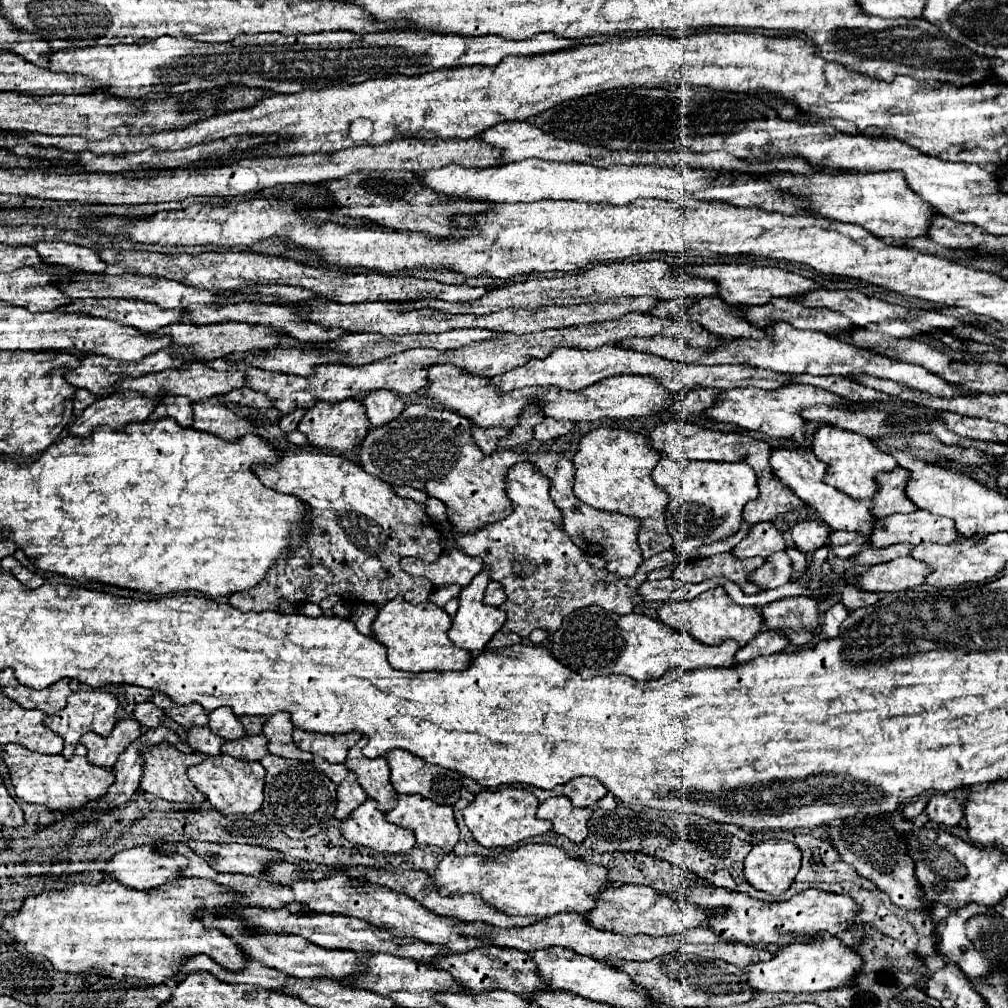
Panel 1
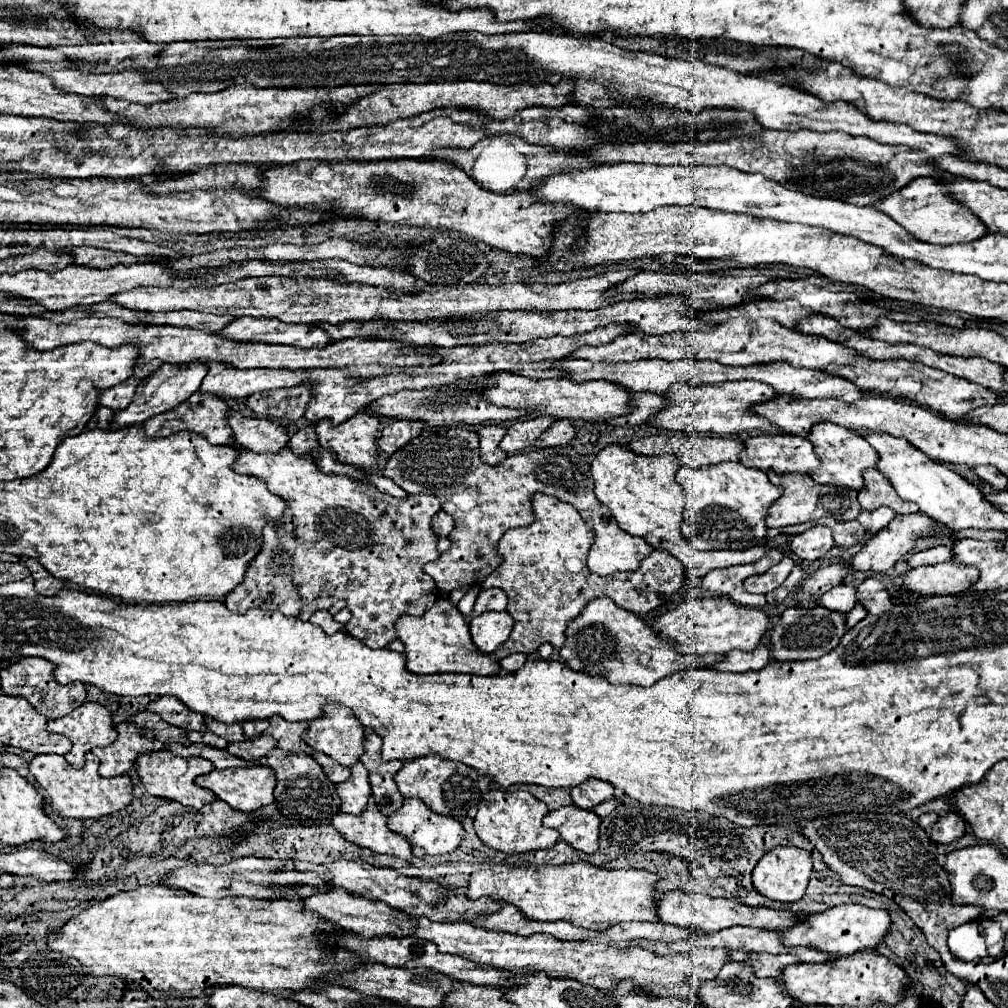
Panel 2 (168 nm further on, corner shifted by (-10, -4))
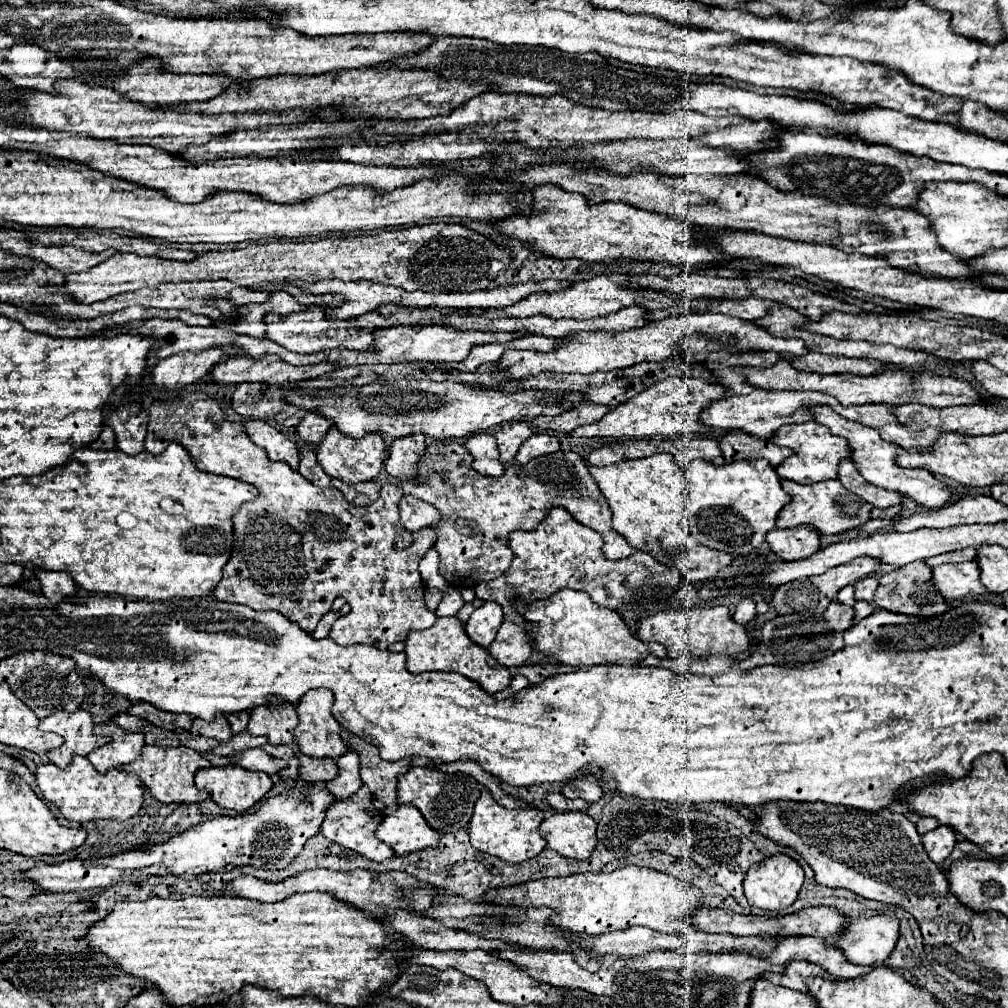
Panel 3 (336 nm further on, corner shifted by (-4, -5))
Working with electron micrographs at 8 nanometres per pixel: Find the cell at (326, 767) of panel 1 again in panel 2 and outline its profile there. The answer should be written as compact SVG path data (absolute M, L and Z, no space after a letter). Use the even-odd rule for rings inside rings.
M312 751L312 757L322 765L324 773L328 775L328 779L330 779L332 783L344 783L344 781L350 777L350 769L342 767L342 765L336 763L334 759L330 759L328 755L318 753L318 751Z

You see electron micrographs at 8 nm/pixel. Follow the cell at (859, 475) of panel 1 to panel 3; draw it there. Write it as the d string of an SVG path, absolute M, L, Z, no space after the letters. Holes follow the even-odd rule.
M816 422L788 424L788 426L780 428L780 432L776 432L776 436L772 436L772 442L792 448L792 456L788 456L788 460L784 460L784 464L776 466L776 474L780 478L794 480L798 484L814 484L814 482L822 482L822 480L830 480L830 478L836 480L838 462L842 458L850 458L850 454L852 454L848 450L848 444L840 436L830 434L828 428L824 428Z

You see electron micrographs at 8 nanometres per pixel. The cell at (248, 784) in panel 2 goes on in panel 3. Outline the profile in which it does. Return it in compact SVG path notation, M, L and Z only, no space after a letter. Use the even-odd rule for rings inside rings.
M240 766L202 768L196 772L194 782L198 788L206 788L218 806L234 812L250 810L270 792L274 784L268 774L250 772Z

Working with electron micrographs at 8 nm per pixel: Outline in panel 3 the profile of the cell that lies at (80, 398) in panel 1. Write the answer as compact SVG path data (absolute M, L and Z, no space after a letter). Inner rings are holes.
M104 426L104 430L102 430L100 438L98 438L94 444L90 444L90 448L94 448L94 450L116 450L116 444L114 444L114 432L112 432L112 428Z

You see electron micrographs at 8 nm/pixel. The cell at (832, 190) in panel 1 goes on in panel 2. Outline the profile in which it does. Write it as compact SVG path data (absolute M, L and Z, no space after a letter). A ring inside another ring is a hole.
M934 177L914 179L914 183L908 183L906 187L902 187L902 191L894 191L894 195L886 195L882 203L874 203L874 209L886 213L890 219L894 219L918 241L932 243L932 245L970 243L986 233L986 227L982 227L982 221L978 221L970 213L970 209L962 207L958 201L954 203L948 191Z

